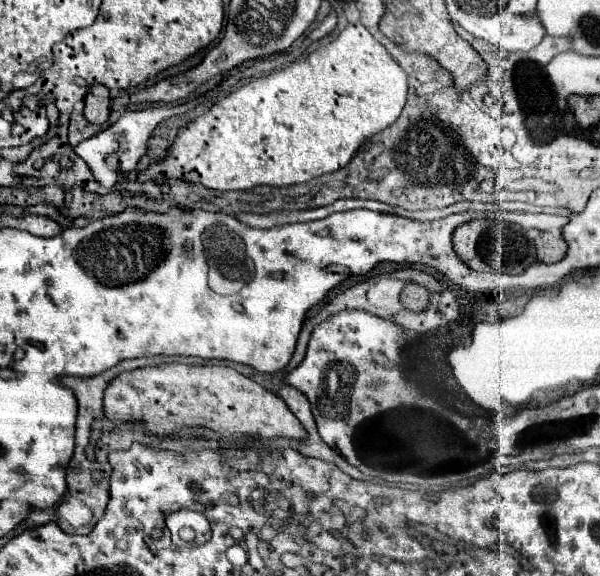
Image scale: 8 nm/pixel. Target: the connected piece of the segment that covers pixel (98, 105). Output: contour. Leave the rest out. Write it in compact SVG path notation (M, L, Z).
M93 84L89 86L89 92L85 94L85 118L93 124L103 124L109 118L109 90L107 86L101 84Z

